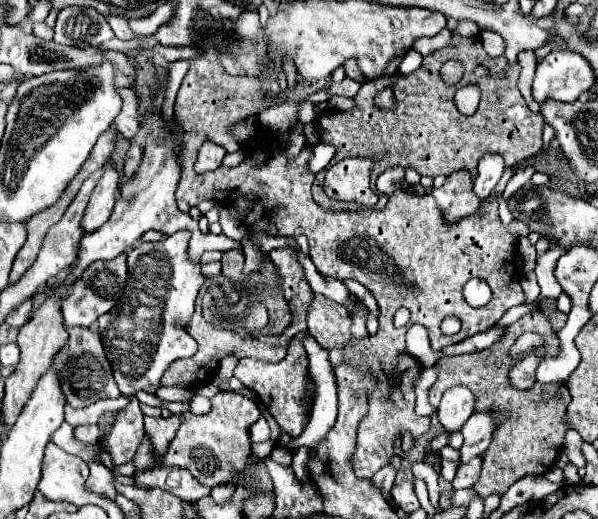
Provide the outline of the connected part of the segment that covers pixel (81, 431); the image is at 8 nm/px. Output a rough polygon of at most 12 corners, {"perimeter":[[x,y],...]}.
{"perimeter":[[98,423],[79,426],[75,439],[84,443],[100,440]]}

